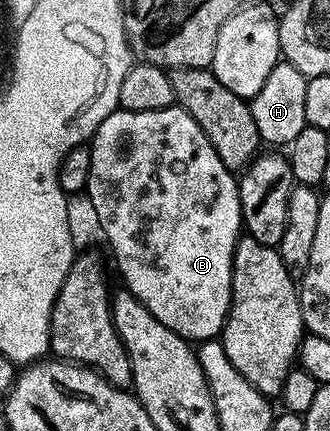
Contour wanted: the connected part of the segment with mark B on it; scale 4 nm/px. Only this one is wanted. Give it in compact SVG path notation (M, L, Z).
M178 104L165 106L162 110L114 110L103 124L93 134L90 152L90 174L86 182L84 193L89 194L89 202L93 205L93 214L113 249L113 258L121 269L121 278L124 289L130 290L136 296L137 301L143 303L147 312L159 320L159 324L167 324L171 332L175 332L180 338L186 340L213 340L220 335L225 326L225 317L229 315L229 305L233 295L233 253L238 238L243 234L241 220L241 205L239 204L239 192L237 191L238 179L234 171L224 166L223 160L215 152L211 140L204 135L203 129L191 118L191 116Z

